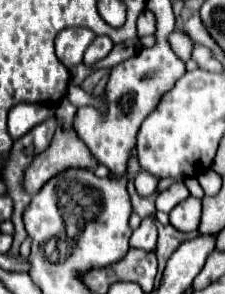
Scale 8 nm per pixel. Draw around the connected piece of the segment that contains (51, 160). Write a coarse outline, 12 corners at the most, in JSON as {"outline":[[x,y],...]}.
{"outline":[[58,122],[52,146],[24,176],[28,194],[70,170],[94,170],[80,136]]}

